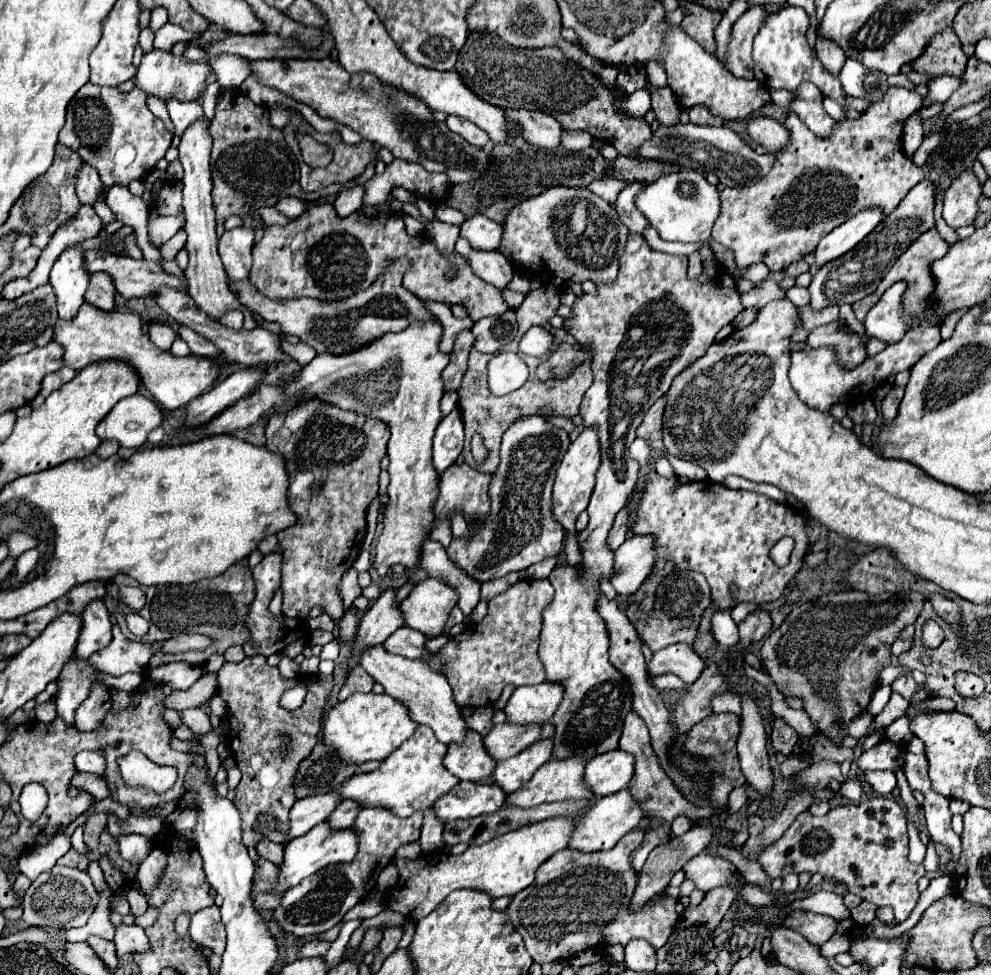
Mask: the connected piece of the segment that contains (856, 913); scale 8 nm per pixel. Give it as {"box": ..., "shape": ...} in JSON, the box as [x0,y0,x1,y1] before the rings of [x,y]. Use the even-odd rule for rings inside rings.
{"box":[851,901,876,925],"shape":[[[863,901],[851,910],[851,917],[857,924],[868,925],[876,917],[876,909],[874,904]]]}

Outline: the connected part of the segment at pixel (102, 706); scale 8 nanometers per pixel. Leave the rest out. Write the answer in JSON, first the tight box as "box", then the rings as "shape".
{"box":[76,684,110,730],"shape":[[[96,684],[86,702],[76,710],[76,728],[94,730],[110,710],[110,692],[104,684]]]}

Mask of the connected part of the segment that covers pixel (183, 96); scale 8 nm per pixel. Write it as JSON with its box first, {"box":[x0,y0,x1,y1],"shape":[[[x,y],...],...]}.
{"box":[136,50,212,102],"shape":[[[152,50],[144,54],[142,64],[136,72],[136,86],[144,90],[148,96],[156,96],[160,100],[180,100],[180,102],[190,102],[198,100],[200,92],[206,86],[206,78],[212,72],[212,66],[208,60],[188,60],[184,56],[174,56],[172,52],[162,52],[162,50]]]}

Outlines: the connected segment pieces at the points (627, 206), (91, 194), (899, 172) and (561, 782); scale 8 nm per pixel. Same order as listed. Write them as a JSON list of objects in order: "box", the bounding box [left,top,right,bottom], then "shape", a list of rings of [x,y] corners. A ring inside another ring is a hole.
[{"box":[616,182,648,232],"shape":[[[632,182],[628,188],[624,188],[616,200],[616,212],[618,212],[618,220],[630,230],[630,232],[640,232],[648,226],[648,220],[644,218],[644,214],[640,214],[634,206],[634,198],[636,194],[644,190],[644,186],[640,186],[638,182]]]},{"box":[76,164,104,206],"shape":[[[84,164],[80,174],[78,174],[78,182],[76,182],[76,192],[82,204],[90,204],[94,206],[94,202],[100,198],[100,194],[104,192],[104,184],[100,182],[96,170],[92,170],[92,166]]]},{"box":[712,86,924,270],"shape":[[[892,86],[882,102],[870,104],[858,120],[836,122],[826,138],[812,134],[800,118],[790,114],[784,124],[790,142],[776,156],[772,170],[752,186],[720,192],[720,216],[712,228],[712,240],[732,248],[742,270],[754,262],[784,270],[814,252],[822,236],[858,210],[880,206],[888,216],[924,180],[922,168],[914,166],[902,150],[904,122],[920,108],[920,94]]]},{"box":[506,758,590,808],"shape":[[[566,758],[564,762],[542,764],[528,784],[506,798],[506,806],[532,808],[542,802],[560,802],[572,798],[588,798],[588,790],[580,786],[584,762],[590,758]]]}]

